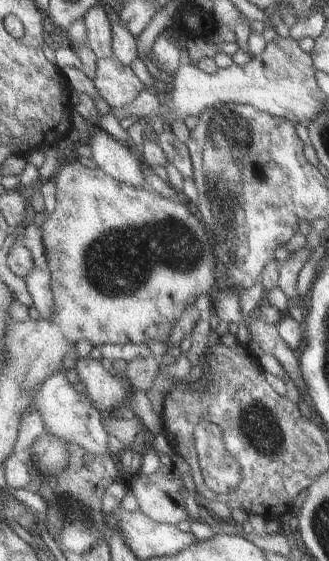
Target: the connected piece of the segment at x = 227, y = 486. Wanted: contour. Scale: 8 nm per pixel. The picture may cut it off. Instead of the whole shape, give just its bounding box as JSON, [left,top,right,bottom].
[193,421,241,494]

